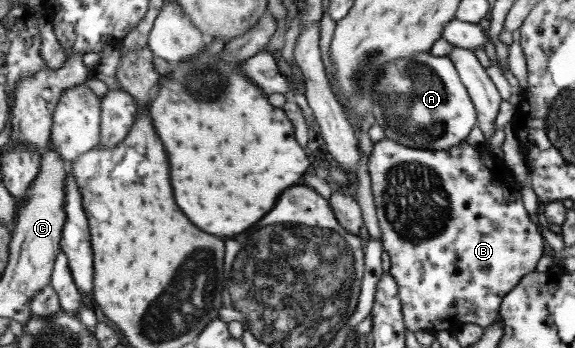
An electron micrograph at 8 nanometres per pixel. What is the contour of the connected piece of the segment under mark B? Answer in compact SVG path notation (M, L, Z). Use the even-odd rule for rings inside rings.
M384 138L373 145L373 150L368 156L368 170L371 179L371 190L379 219L379 227L382 233L383 248L391 258L390 273L398 283L400 289L400 301L402 301L402 312L404 322L409 331L416 332L420 329L429 332L455 331L463 324L476 324L482 328L493 323L499 315L499 304L504 296L516 287L520 278L535 270L535 265L543 256L544 240L540 229L533 217L530 217L520 200L520 186L515 180L507 164L498 161L486 151L485 145L472 146L462 143L460 146L450 147L447 151L433 151L432 149L410 148L408 145L400 144L399 141Z

